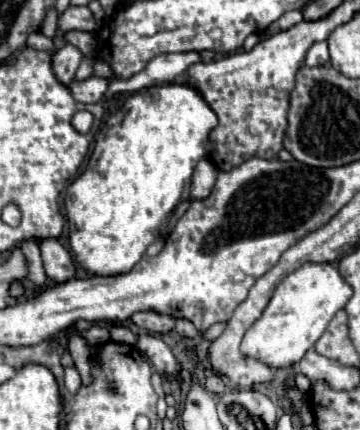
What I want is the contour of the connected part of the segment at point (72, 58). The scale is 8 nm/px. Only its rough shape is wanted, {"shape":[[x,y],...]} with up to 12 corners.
{"shape":[[65,44],[51,62],[57,80],[67,86],[75,78],[83,54]]}

